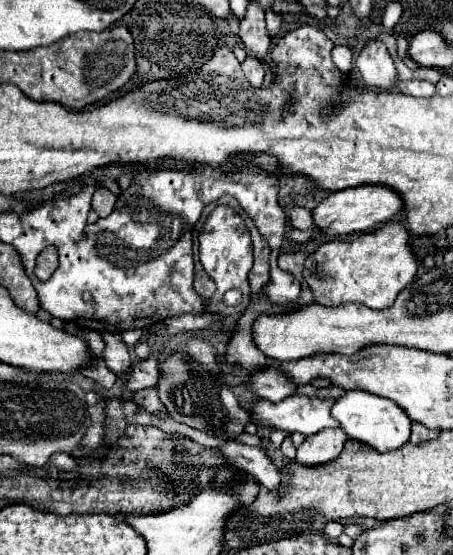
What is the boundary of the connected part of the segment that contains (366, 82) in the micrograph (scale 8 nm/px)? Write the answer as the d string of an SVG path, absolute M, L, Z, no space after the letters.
M369 42L357 62L355 68L361 76L361 82L367 90L379 88L379 90L389 90L397 84L397 70L391 54L387 54L387 48L383 42Z

